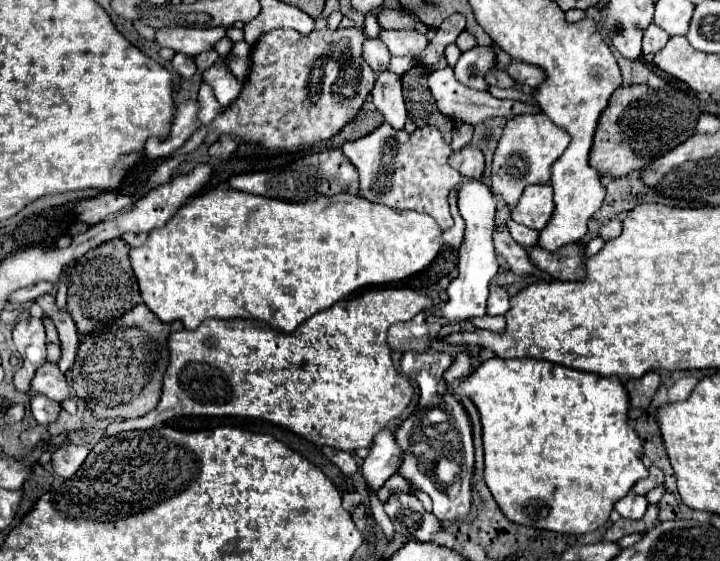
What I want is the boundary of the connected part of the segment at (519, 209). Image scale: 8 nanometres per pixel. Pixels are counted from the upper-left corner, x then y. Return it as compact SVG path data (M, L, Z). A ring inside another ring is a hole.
M534 184L526 186L524 194L520 196L518 204L512 210L512 220L532 228L542 230L554 212L554 198L552 198L552 186L550 184Z

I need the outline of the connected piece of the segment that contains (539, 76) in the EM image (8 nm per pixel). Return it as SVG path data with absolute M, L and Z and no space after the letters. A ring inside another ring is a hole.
M512 62L508 66L508 74L518 82L518 84L526 84L532 88L538 88L538 84L546 82L546 72L534 64L526 64L526 62Z

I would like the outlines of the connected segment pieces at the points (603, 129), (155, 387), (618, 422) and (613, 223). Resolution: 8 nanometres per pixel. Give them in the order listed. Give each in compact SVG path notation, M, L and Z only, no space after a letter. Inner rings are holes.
M632 84L626 88L622 86L612 94L606 110L602 112L602 116L598 120L594 144L590 150L590 166L594 170L598 170L600 176L612 176L612 178L620 178L630 172L640 172L642 168L646 168L650 162L654 162L662 154L674 150L682 142L686 142L696 132L698 114L700 114L700 108L698 108L698 100L694 94L656 90L656 88L644 86L644 84Z
M144 304L118 318L108 330L80 342L72 366L72 390L86 400L98 418L136 418L156 408L162 396L162 378L170 362L168 336L182 330L182 322L160 322Z
M490 358L484 360L462 384L460 388L464 394L472 398L480 412L482 420L482 432L484 432L484 480L494 496L494 500L500 504L502 512L508 516L508 520L516 524L526 524L534 528L544 528L552 532L562 532L562 534L586 534L594 532L596 528L604 526L610 518L610 512L614 510L616 498L626 496L632 486L648 476L648 468L644 466L644 450L642 450L642 440L638 438L636 430L628 426L628 410L630 410L630 398L626 398L626 388L620 382L618 376L598 376L590 372L578 372L566 366L558 366L546 360L500 360L500 358Z
M610 220L608 224L604 224L600 228L600 236L606 238L606 240L612 240L612 238L620 236L620 232L622 232L622 222L620 220Z

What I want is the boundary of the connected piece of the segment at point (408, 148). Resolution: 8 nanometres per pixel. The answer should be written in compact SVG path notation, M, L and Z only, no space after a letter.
M382 124L358 140L344 142L342 150L360 174L362 198L396 210L426 212L442 230L448 230L454 224L448 210L448 192L462 182L462 176L448 166L452 148L434 126L416 128L416 132L408 134L406 130L394 130L392 126Z

